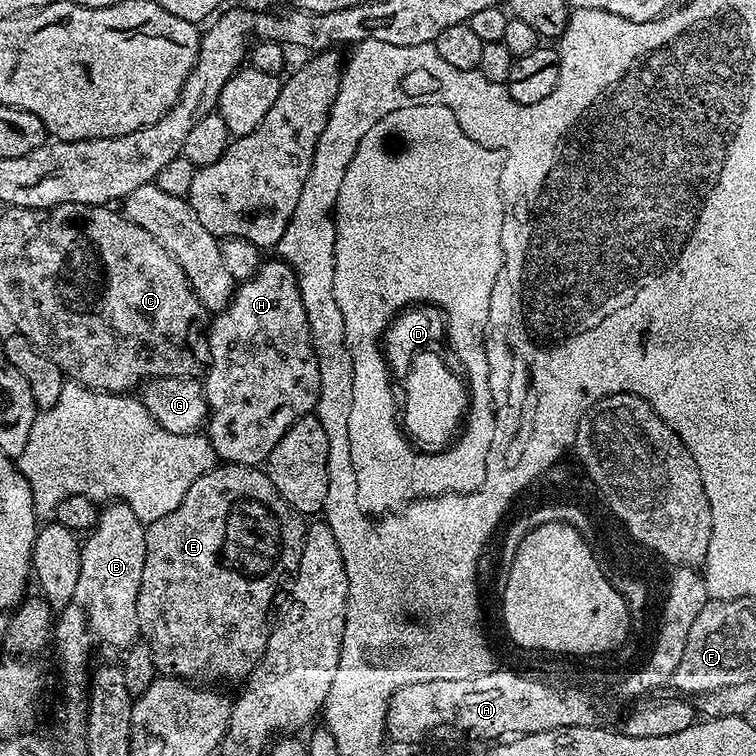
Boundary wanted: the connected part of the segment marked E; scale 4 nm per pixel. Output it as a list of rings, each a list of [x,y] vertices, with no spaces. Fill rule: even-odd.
[[[223,462],[217,463],[216,467],[199,476],[194,486],[186,490],[186,498],[182,498],[182,502],[178,502],[178,506],[170,510],[170,514],[147,525],[144,530],[146,562],[142,566],[142,586],[138,586],[138,626],[143,643],[148,644],[150,654],[154,654],[157,673],[161,676],[177,676],[180,680],[189,682],[216,682],[212,680],[240,682],[247,678],[260,665],[260,659],[266,650],[266,642],[270,642],[274,621],[289,599],[296,571],[302,562],[305,527],[305,517],[295,512],[286,502],[286,498],[282,498],[282,494],[274,490],[274,482],[270,482],[268,473],[263,467]]]

